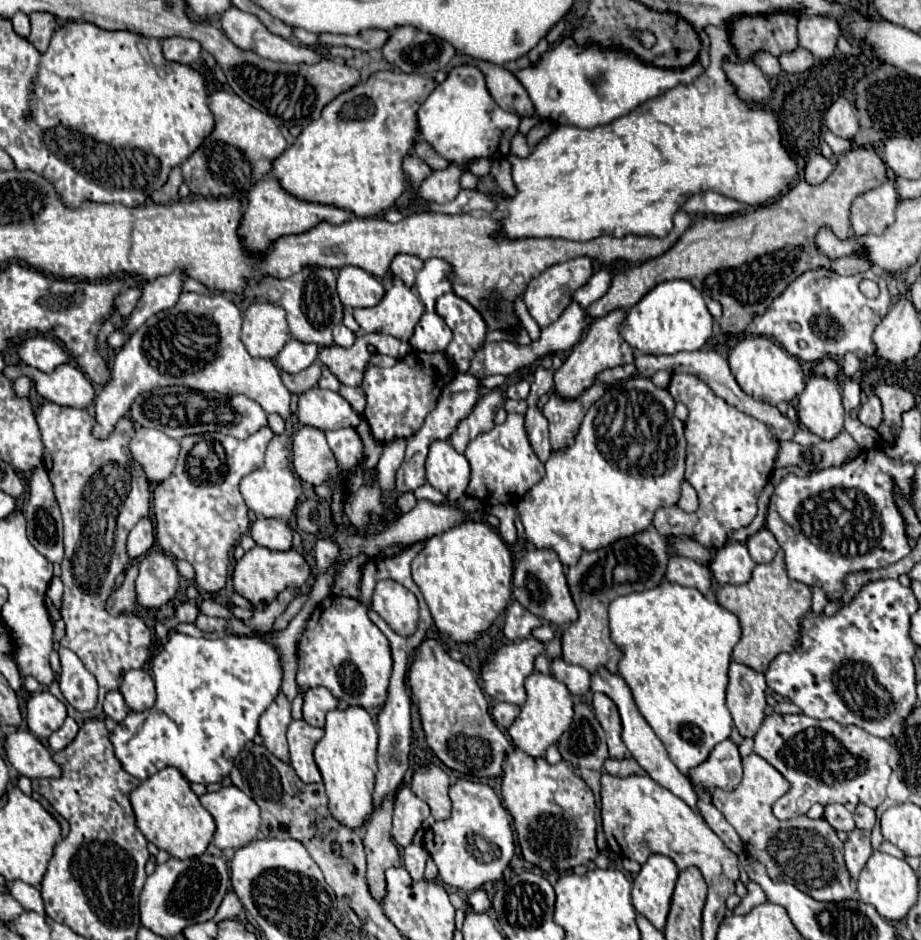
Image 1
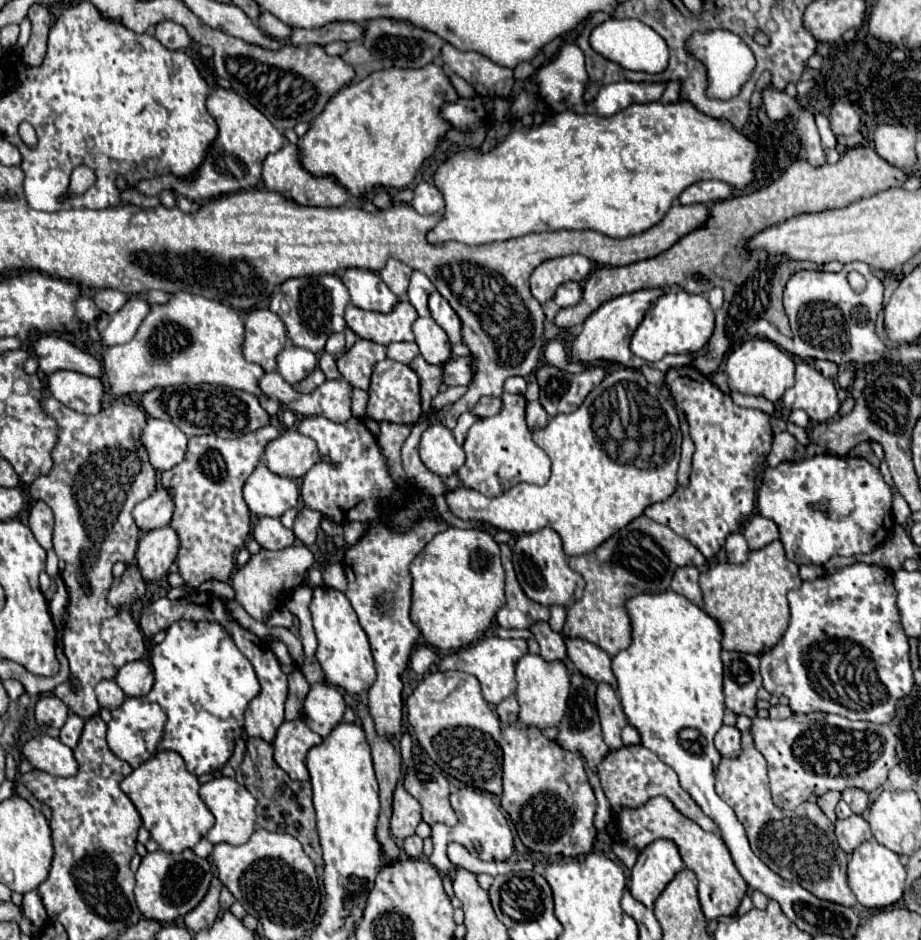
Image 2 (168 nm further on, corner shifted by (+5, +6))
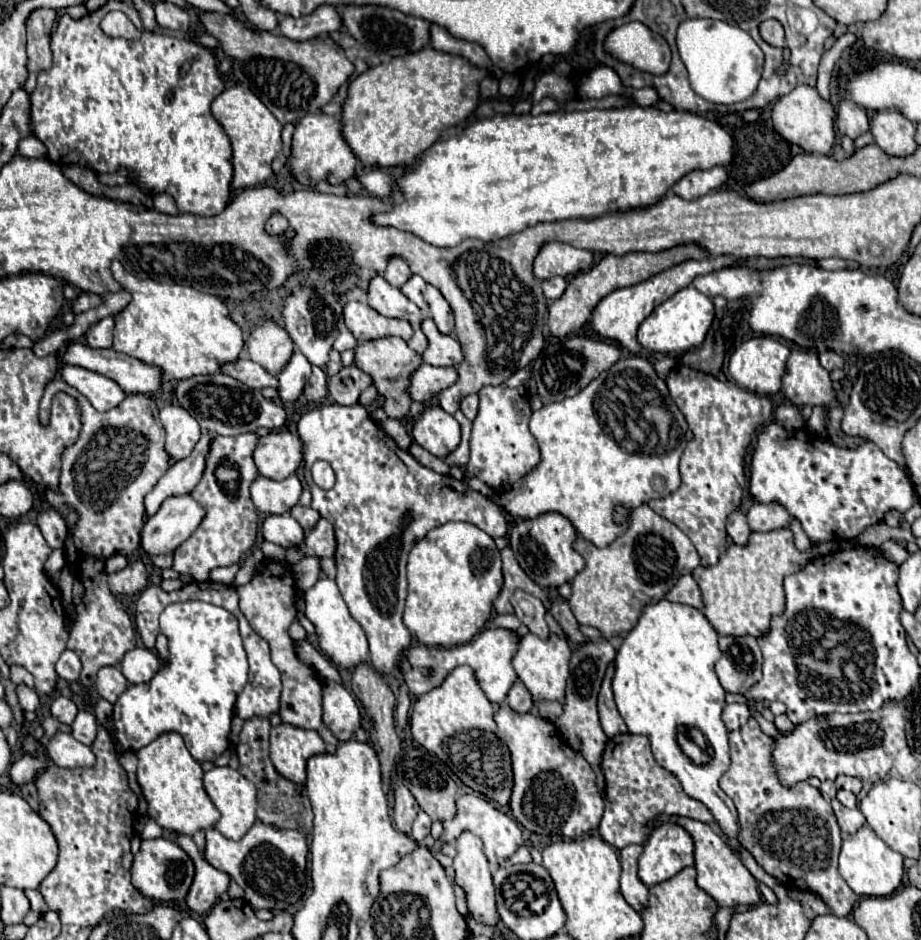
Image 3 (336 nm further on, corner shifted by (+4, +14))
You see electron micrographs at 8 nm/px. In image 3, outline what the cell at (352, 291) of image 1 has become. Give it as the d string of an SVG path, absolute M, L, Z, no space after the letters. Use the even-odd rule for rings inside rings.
M374 276L370 280L368 290L368 304L388 318L398 318L410 322L414 328L424 322L424 312L414 306L398 288L390 286L382 276Z

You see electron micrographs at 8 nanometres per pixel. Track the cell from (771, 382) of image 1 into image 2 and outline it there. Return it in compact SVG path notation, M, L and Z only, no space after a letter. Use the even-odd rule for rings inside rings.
M767 338L745 340L737 350L727 356L725 370L731 390L737 390L745 396L763 396L771 402L777 402L785 394L785 390L795 384L795 364L791 354Z

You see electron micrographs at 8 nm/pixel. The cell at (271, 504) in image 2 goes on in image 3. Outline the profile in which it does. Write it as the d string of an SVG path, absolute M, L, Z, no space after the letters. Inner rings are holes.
M296 474L288 476L282 482L258 476L250 486L250 494L258 512L286 514L290 512L292 506L298 504L300 494L302 494L302 484L296 478Z

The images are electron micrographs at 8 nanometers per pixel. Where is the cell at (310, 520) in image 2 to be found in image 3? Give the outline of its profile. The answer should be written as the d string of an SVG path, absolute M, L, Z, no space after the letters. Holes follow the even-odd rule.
M296 504L290 510L290 516L304 528L304 532L310 532L316 526L316 522L320 520L320 514L314 508L308 508L308 506L302 506L302 504Z

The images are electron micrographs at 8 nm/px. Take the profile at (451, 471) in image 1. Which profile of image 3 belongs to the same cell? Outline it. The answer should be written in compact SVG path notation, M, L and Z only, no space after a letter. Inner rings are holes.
M426 406L414 420L412 440L438 458L444 458L460 444L460 424L440 406Z

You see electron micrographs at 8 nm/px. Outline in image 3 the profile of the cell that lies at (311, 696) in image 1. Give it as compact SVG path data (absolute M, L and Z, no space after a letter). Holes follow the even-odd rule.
M324 680L322 694L324 694L322 706L324 706L326 726L340 742L354 740L356 730L360 728L362 716L352 694L342 684L336 684L330 680Z

